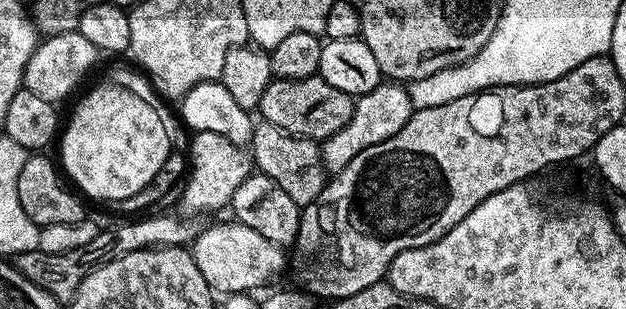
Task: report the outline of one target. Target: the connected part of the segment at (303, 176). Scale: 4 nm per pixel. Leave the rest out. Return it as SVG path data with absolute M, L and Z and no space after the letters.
M259 122L254 125L249 151L254 167L260 173L273 178L300 206L312 204L329 179L329 173L323 167L323 153L316 141L293 136L273 124Z

